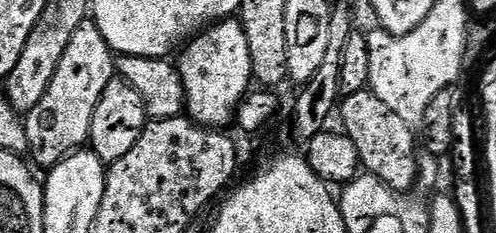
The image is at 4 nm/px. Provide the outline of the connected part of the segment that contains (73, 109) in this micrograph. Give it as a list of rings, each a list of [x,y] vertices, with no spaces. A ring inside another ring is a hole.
[[[94,19],[84,20],[81,26],[77,26],[77,30],[73,30],[73,38],[69,38],[69,46],[65,46],[65,54],[61,54],[61,62],[57,62],[57,74],[53,74],[53,82],[49,82],[49,90],[45,90],[45,98],[41,98],[41,102],[37,102],[37,106],[33,106],[33,110],[25,116],[29,134],[27,152],[30,163],[36,169],[50,170],[53,166],[57,166],[57,162],[61,162],[73,152],[80,151],[90,141],[93,110],[97,110],[97,102],[101,102],[101,94],[105,94],[105,86],[109,86],[109,82],[116,79],[116,76],[116,53],[112,52],[105,42]]]

